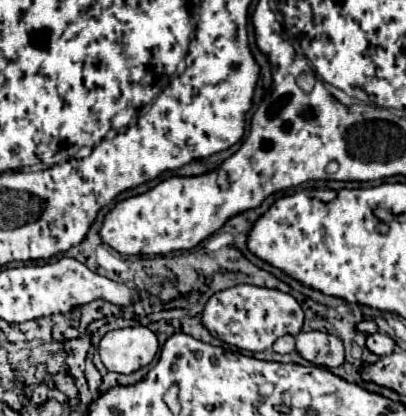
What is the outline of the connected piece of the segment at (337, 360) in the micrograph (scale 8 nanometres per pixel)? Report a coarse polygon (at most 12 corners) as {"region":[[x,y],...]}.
{"region":[[322,331],[298,333],[296,351],[318,367],[340,367],[344,345]]}

